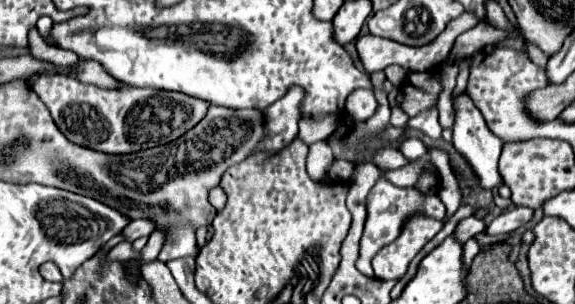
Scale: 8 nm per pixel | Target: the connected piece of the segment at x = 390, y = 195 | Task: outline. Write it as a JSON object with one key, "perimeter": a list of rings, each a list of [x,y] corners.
{"perimeter":[[[379,180],[370,190],[367,196],[367,218],[364,226],[363,235],[361,237],[361,254],[355,262],[355,268],[365,274],[365,276],[373,276],[373,268],[371,268],[371,258],[384,246],[390,244],[399,236],[401,232],[401,224],[413,214],[413,212],[425,212],[427,216],[433,216],[437,220],[445,218],[445,206],[439,200],[439,196],[421,196],[417,190],[413,188],[397,188],[393,184],[389,184],[387,180]]]}

